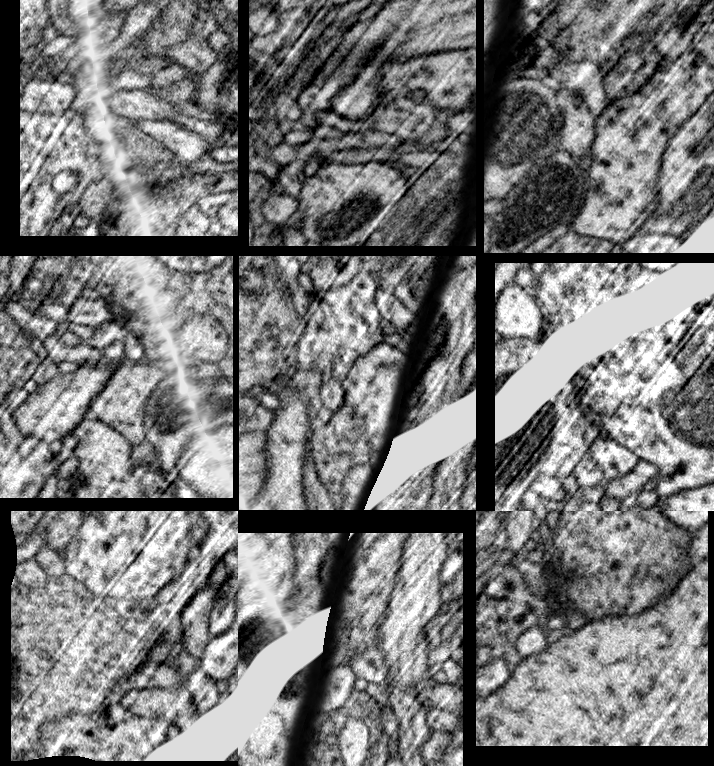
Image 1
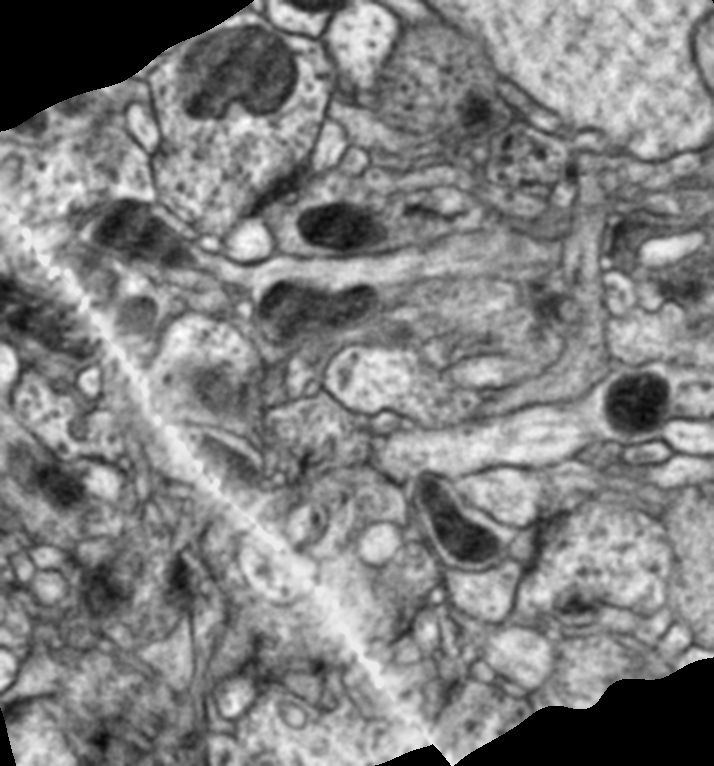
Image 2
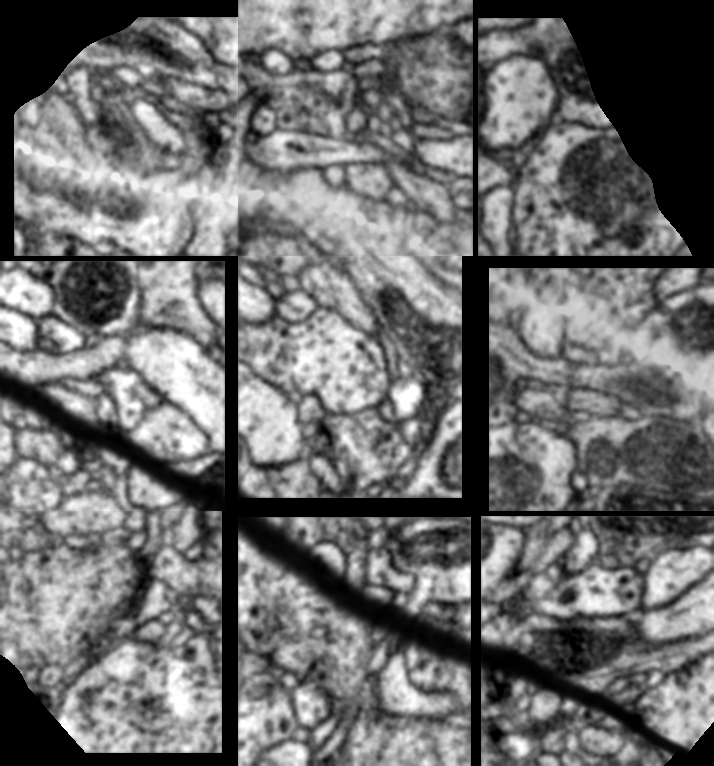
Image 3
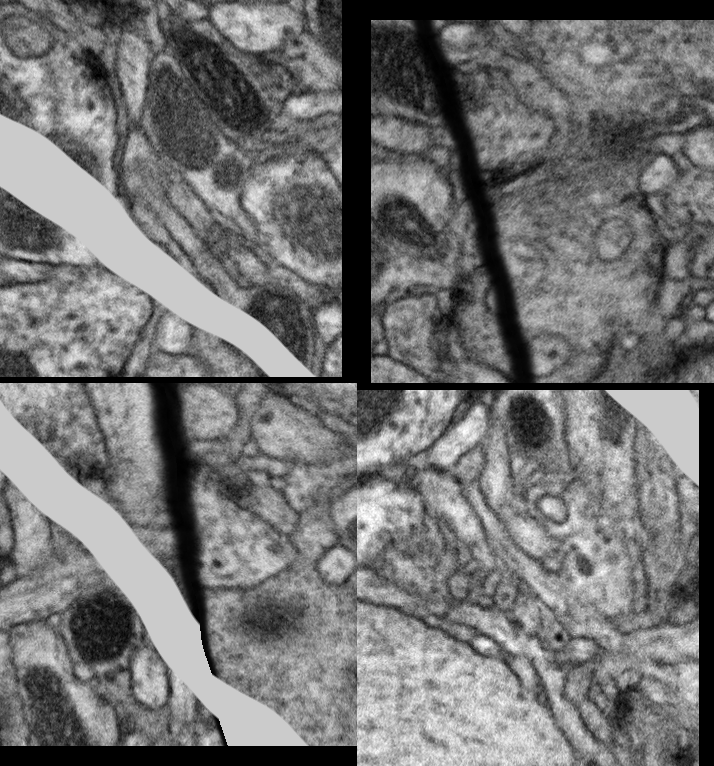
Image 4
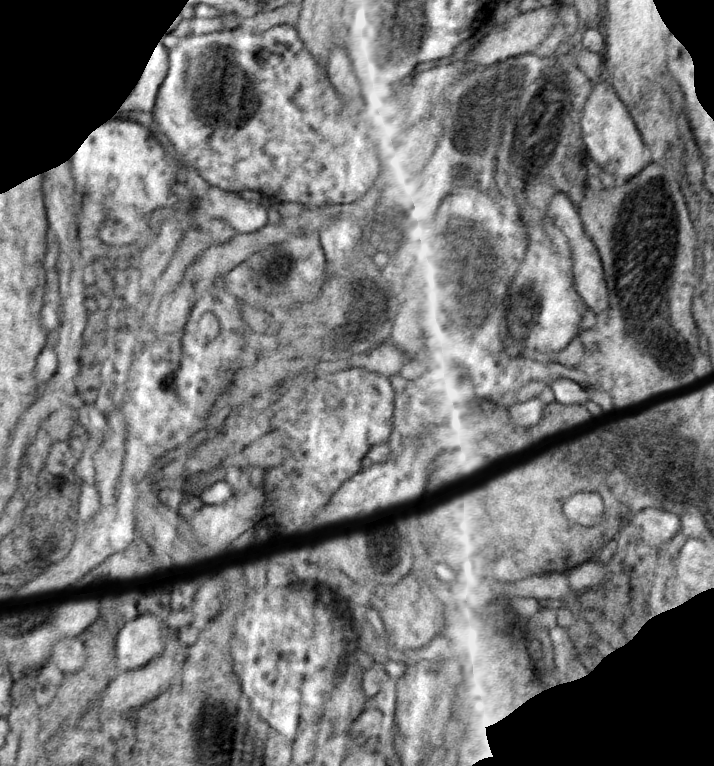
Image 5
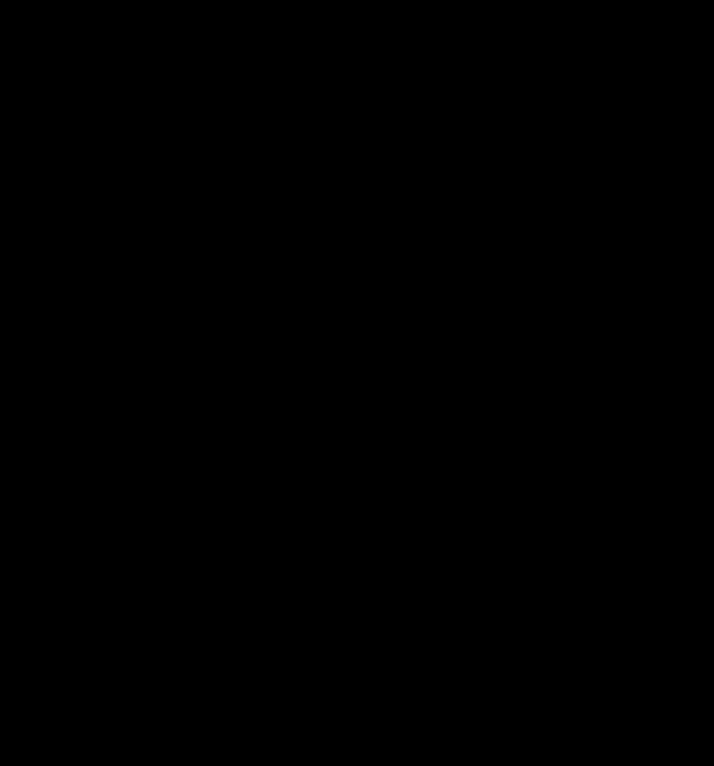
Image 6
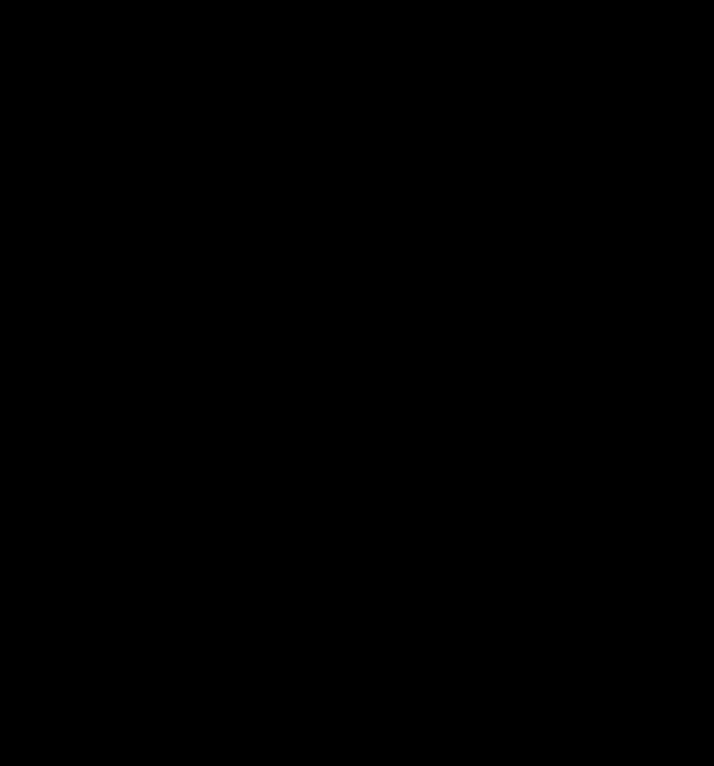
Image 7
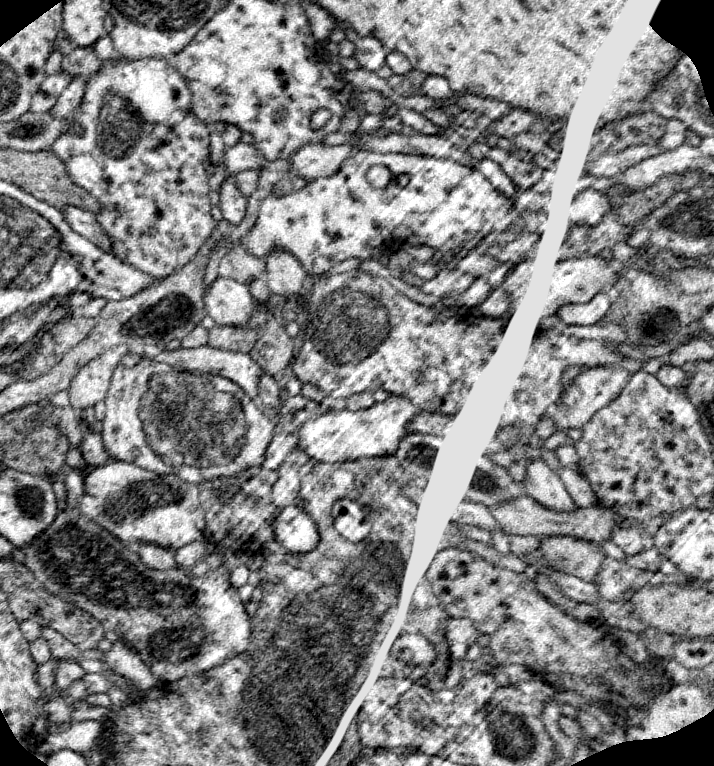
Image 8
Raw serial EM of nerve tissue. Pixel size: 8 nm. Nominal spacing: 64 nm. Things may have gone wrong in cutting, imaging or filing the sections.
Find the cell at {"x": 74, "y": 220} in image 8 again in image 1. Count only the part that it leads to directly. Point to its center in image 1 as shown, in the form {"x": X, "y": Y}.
{"x": 663, "y": 248}

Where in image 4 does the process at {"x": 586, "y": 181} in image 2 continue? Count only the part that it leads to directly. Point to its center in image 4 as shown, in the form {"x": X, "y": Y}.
{"x": 291, "y": 650}

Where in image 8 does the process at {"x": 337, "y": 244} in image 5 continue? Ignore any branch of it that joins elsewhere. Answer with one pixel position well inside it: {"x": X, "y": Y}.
{"x": 226, "y": 302}

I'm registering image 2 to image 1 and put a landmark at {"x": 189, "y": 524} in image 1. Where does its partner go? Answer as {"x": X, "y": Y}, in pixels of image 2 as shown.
{"x": 578, "y": 512}

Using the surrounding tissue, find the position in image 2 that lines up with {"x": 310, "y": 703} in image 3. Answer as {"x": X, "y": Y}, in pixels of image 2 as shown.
{"x": 238, "y": 700}

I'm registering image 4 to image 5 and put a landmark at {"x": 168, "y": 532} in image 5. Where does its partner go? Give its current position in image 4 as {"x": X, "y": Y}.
{"x": 18, "y": 600}

